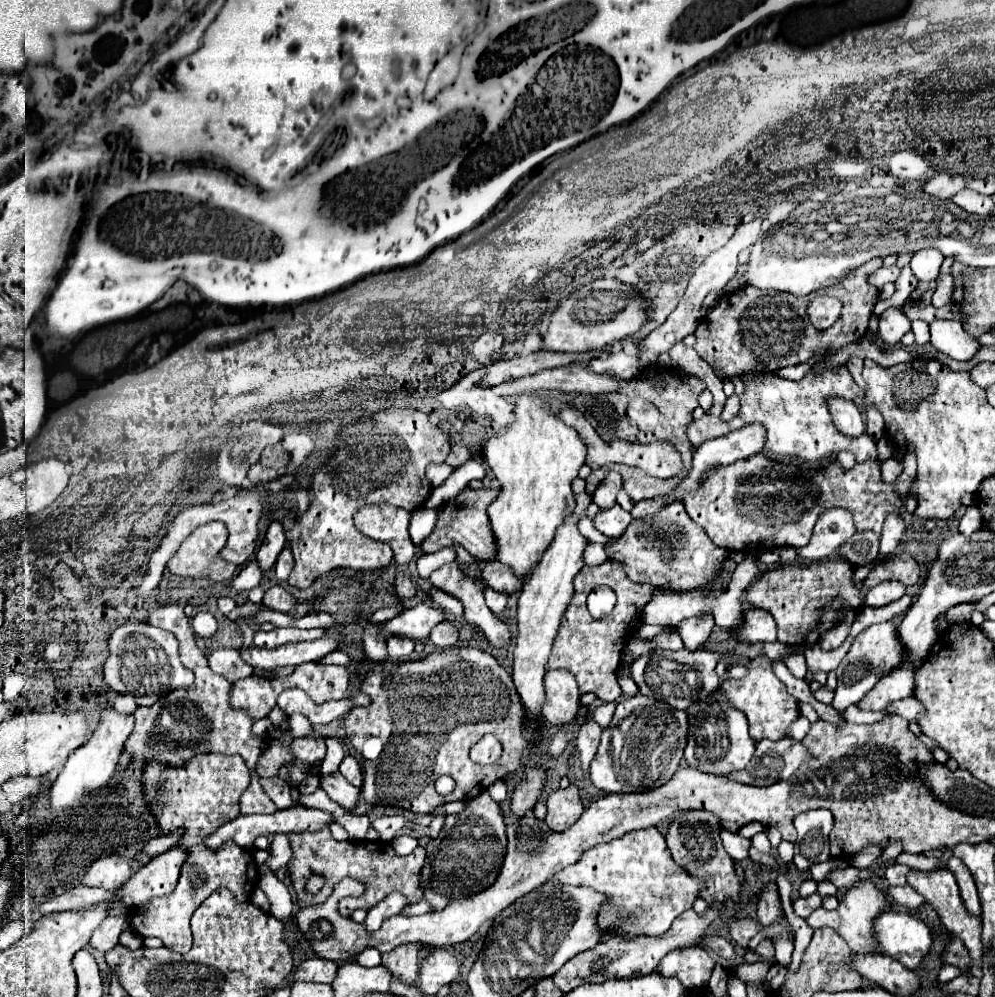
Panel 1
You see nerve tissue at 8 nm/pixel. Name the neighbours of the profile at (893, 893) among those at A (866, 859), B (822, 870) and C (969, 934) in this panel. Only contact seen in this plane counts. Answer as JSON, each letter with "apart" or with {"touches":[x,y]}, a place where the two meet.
{"A":"apart","B":"apart","C":{"touches":[916,891]}}

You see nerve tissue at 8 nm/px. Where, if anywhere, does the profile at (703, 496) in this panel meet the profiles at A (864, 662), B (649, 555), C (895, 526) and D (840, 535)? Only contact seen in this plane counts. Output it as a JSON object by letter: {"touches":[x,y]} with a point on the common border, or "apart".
{"A":"apart","B":{"touches":[700,526]},"C":{"touches":[884,521]},"D":{"touches":[822,515]}}

